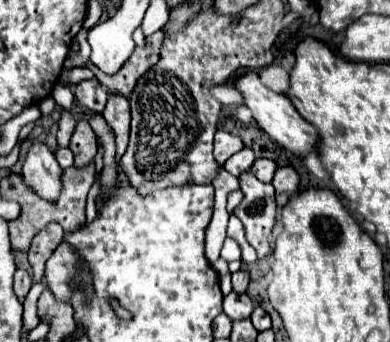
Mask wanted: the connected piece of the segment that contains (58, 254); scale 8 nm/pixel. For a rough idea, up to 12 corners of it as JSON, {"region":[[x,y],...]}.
{"region":[[59,244],[46,263],[47,286],[59,302],[69,302],[67,280],[79,256]]}

